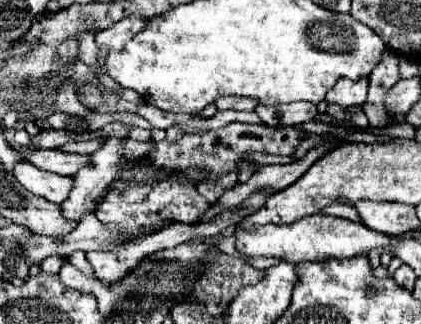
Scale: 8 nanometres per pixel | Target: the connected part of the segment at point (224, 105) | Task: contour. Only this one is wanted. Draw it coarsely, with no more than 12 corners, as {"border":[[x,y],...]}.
{"border":[[242,96],[216,100],[218,110],[254,112],[258,100]]}

